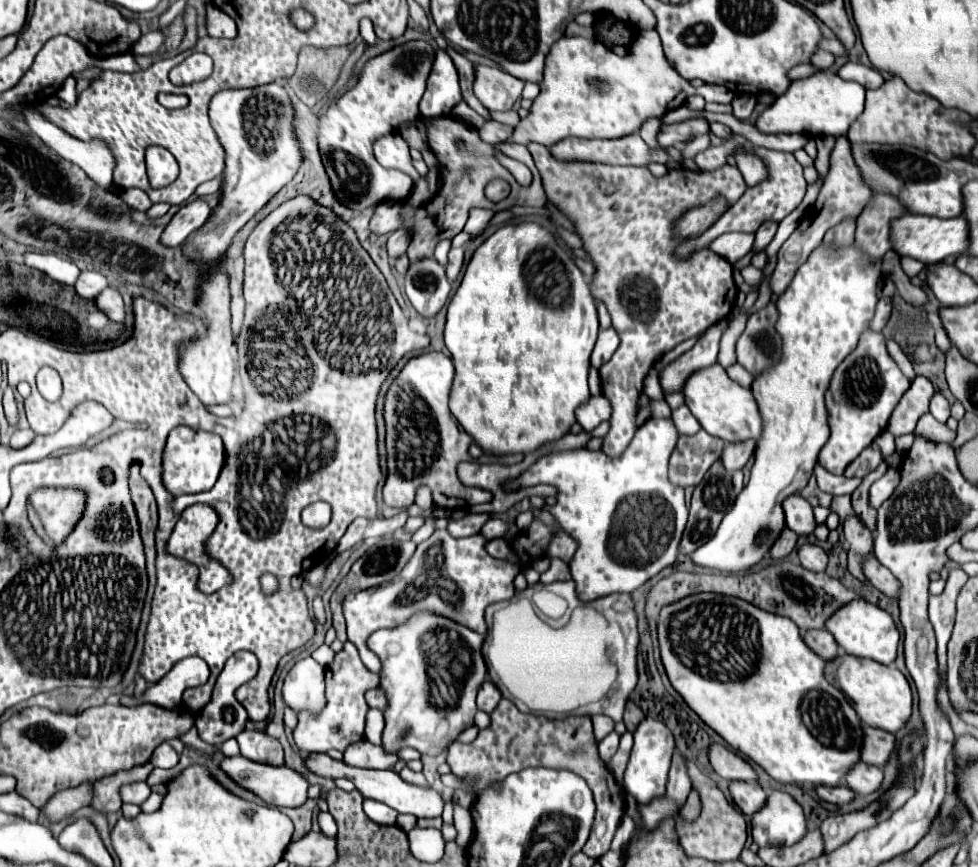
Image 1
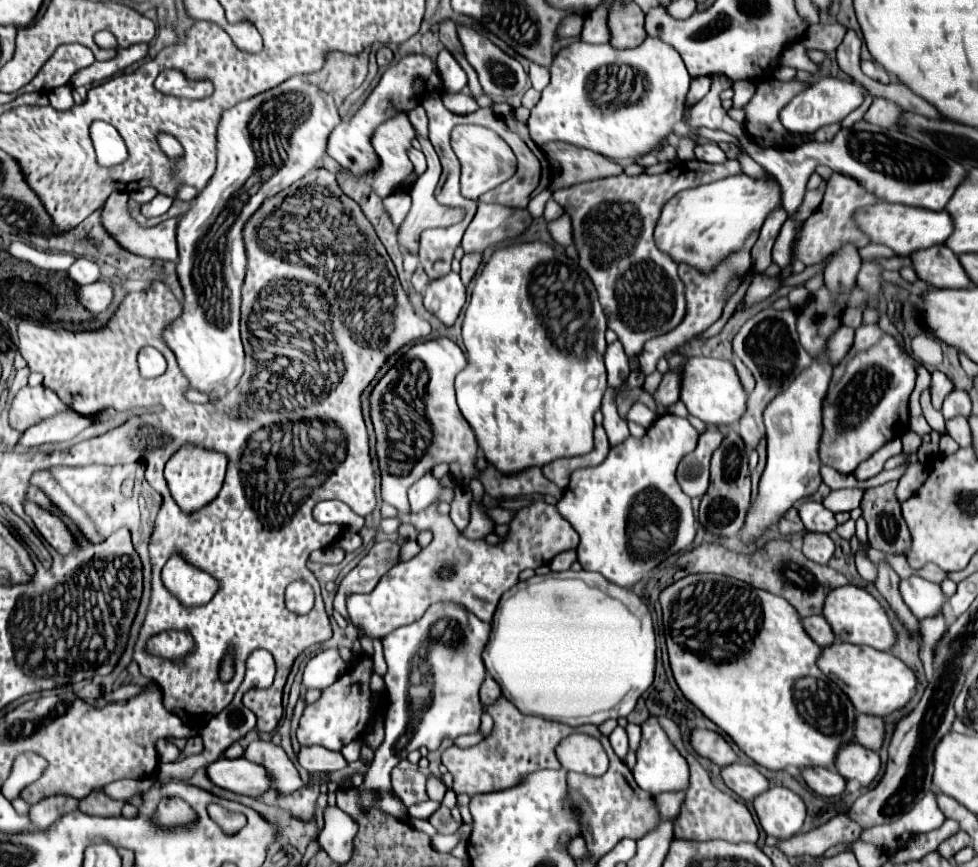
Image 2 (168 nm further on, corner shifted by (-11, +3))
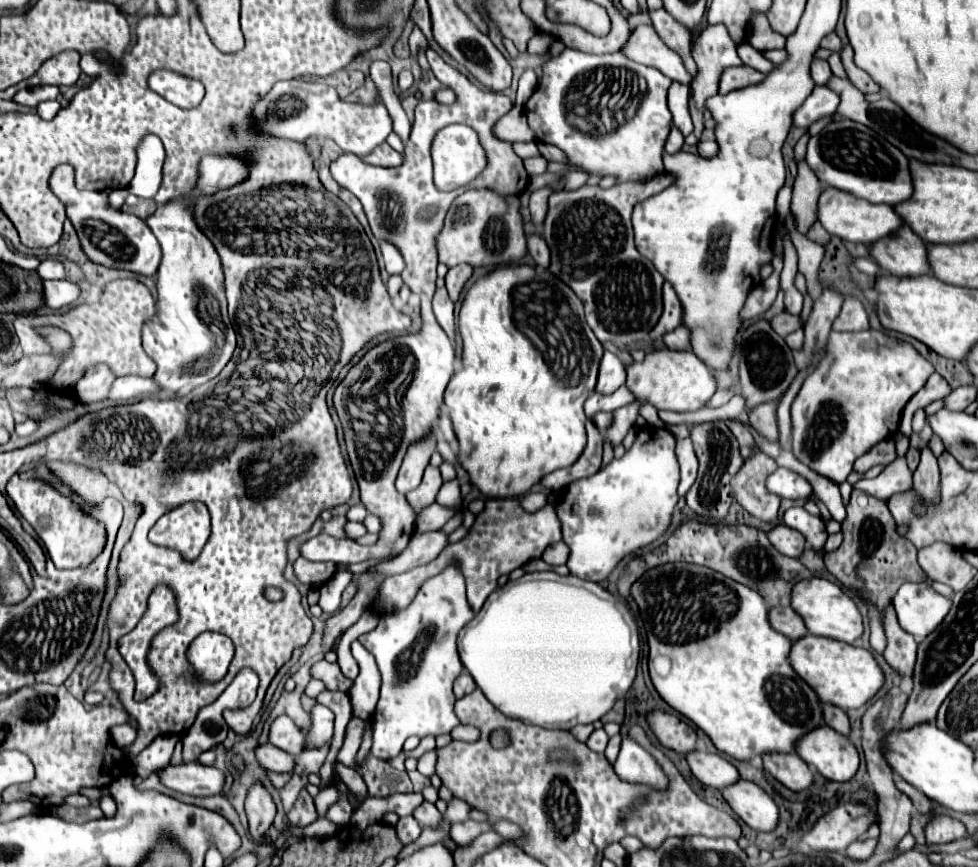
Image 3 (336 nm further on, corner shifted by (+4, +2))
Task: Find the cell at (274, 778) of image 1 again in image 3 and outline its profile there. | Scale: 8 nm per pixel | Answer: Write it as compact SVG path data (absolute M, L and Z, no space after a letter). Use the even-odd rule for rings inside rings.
M182 763L164 767L160 771L160 783L178 793L210 797L222 791L224 775L216 767L204 767L200 763Z

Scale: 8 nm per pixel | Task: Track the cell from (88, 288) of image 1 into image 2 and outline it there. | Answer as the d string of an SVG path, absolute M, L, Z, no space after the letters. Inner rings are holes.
M79 258L71 268L69 268L69 276L79 284L93 284L101 280L101 270L93 260L87 258Z

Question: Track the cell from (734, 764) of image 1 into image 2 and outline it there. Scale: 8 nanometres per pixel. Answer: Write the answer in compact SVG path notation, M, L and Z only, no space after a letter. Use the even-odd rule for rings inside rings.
M705 728L693 730L691 746L699 756L709 758L711 762L715 762L721 768L737 762L737 754L731 750L727 740L717 732L711 732L711 730L705 730Z

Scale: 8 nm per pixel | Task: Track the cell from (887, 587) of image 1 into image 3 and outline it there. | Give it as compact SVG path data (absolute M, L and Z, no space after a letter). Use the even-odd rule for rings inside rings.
M904 583L892 603L900 627L914 635L918 643L944 621L952 607L952 599L942 597L926 583Z

